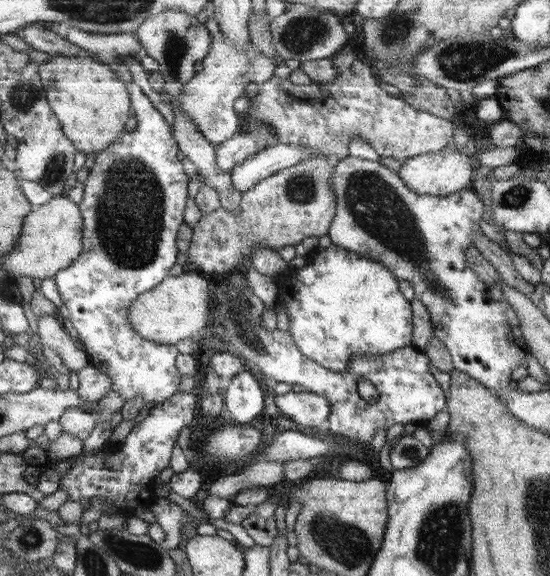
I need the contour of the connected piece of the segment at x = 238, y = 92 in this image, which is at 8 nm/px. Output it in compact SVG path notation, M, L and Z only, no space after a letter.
M209 16L204 24L212 33L211 51L205 59L202 59L203 71L197 72L197 75L183 86L183 93L178 95L178 101L183 113L197 124L203 137L218 147L245 129L244 115L235 111L235 99L245 95L248 83L268 82L275 73L275 67L285 59L267 57L252 43L247 47L229 43L223 35L219 22L213 16Z

